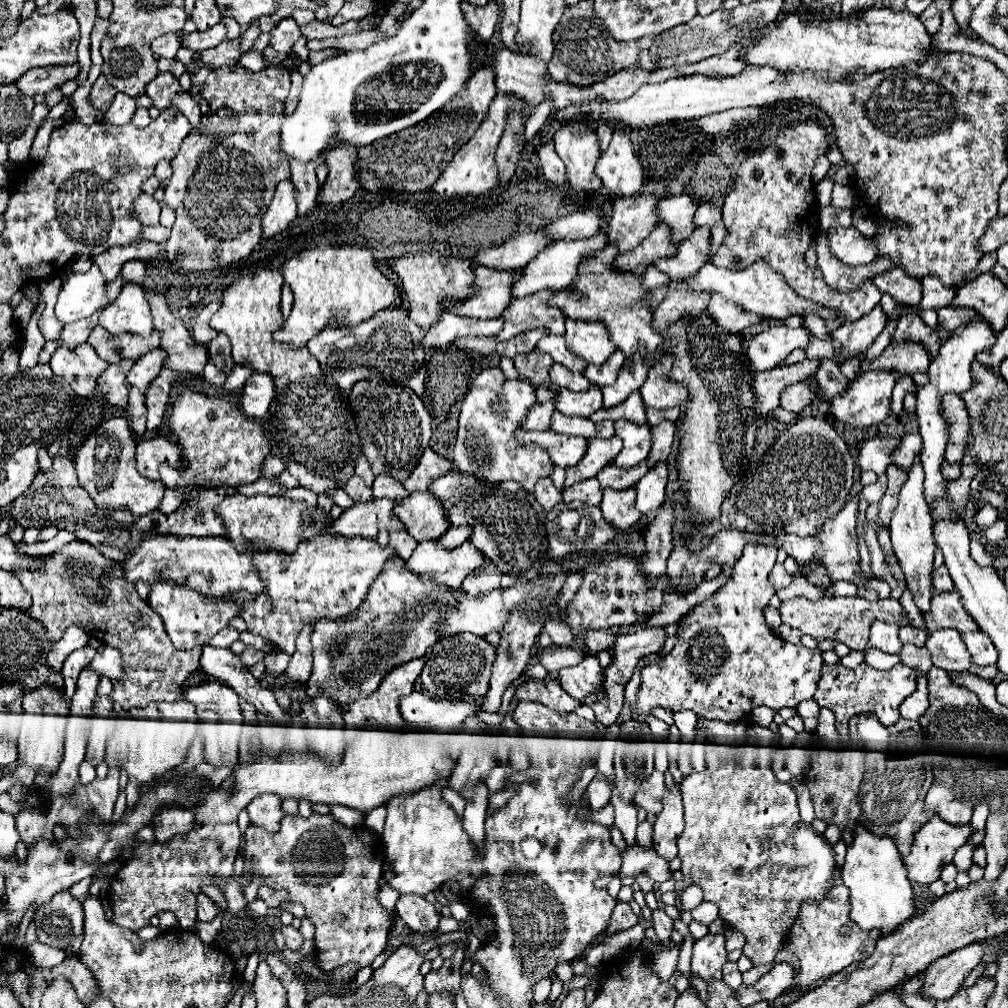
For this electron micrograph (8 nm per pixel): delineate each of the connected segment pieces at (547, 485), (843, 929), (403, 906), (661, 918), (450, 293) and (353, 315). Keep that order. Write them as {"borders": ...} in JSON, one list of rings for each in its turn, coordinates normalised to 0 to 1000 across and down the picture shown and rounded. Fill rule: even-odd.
{"borders":[[[[547,473],[535,475],[529,491],[531,491],[531,495],[535,497],[535,501],[537,501],[541,507],[545,507],[545,505],[551,503],[553,499],[557,499],[557,485],[551,483],[551,479],[549,479]]],[[[838,878],[826,880],[820,886],[820,890],[811,898],[797,896],[795,906],[781,930],[781,941],[791,945],[793,949],[793,961],[791,961],[787,979],[805,981],[813,973],[818,973],[824,967],[838,961],[840,957],[856,953],[866,945],[866,939],[872,930],[874,930],[874,924],[854,924],[842,912],[842,882]],[[799,975],[803,977],[797,979]]],[[[398,888],[392,904],[396,904],[396,910],[402,914],[402,918],[414,926],[420,926],[424,922],[430,924],[436,920],[438,906],[430,896],[422,894],[416,888]]],[[[652,902],[648,904],[648,922],[654,930],[654,936],[660,939],[660,938],[666,938],[666,926],[668,926],[668,912],[658,904],[658,902]]],[[[404,251],[398,255],[390,255],[384,259],[384,263],[390,267],[390,271],[398,279],[398,287],[406,301],[406,316],[410,316],[418,326],[428,324],[434,318],[434,313],[439,305],[439,299],[459,299],[467,293],[467,281],[469,281],[469,269],[465,257],[453,257],[453,255],[441,255],[438,251]]],[[[340,241],[314,243],[283,257],[277,263],[277,269],[291,289],[291,309],[281,316],[271,334],[295,344],[303,342],[311,332],[328,322],[330,314],[344,316],[344,324],[352,324],[374,309],[388,305],[392,299],[390,281],[374,267],[368,249],[362,245]]]]}

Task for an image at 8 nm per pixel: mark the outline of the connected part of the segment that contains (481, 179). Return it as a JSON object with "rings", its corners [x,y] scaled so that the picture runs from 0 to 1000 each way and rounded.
{"rings":[[[495,90],[485,106],[485,112],[481,114],[479,122],[471,130],[471,134],[451,152],[447,162],[441,166],[434,182],[430,184],[430,191],[434,191],[438,197],[449,197],[449,195],[459,195],[459,193],[477,193],[483,191],[485,188],[493,186],[493,162],[491,162],[491,152],[495,138],[501,130],[503,122],[503,108],[505,108],[505,96],[503,92]]]}

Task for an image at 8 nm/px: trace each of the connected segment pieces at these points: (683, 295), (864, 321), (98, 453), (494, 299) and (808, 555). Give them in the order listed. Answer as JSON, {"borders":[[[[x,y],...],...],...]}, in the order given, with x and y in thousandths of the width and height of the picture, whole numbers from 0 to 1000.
{"borders":[[[[678,281],[666,283],[666,293],[648,307],[648,326],[660,328],[660,324],[666,324],[672,316],[678,316],[680,313],[695,313],[701,305],[703,291],[686,291]]],[[[874,303],[866,305],[864,311],[856,313],[846,320],[836,320],[830,328],[824,330],[826,340],[832,344],[830,354],[838,356],[858,348],[868,338],[868,334],[876,328],[878,320],[880,320],[880,313],[876,311]]],[[[112,414],[100,420],[76,447],[74,463],[80,483],[84,483],[100,505],[128,505],[134,513],[140,513],[156,505],[164,487],[160,477],[150,477],[138,471],[134,463],[134,436],[124,414]]],[[[471,265],[469,269],[473,273],[473,293],[457,301],[457,305],[447,305],[447,311],[473,316],[491,316],[509,297],[509,269],[491,269],[483,265]]],[[[844,495],[838,499],[838,503],[826,511],[826,515],[820,515],[816,519],[816,523],[813,525],[811,531],[803,531],[803,533],[791,533],[785,529],[775,529],[775,531],[765,531],[771,535],[771,543],[779,545],[781,551],[785,551],[793,561],[801,561],[805,555],[814,555],[820,561],[820,566],[824,570],[826,576],[836,574],[848,580],[858,580],[860,578],[860,570],[850,564],[852,561],[852,549],[850,549],[850,499]]]]}

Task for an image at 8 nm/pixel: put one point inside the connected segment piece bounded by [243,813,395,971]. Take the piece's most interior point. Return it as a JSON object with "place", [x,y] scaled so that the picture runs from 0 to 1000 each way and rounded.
{"place":[320,858]}

